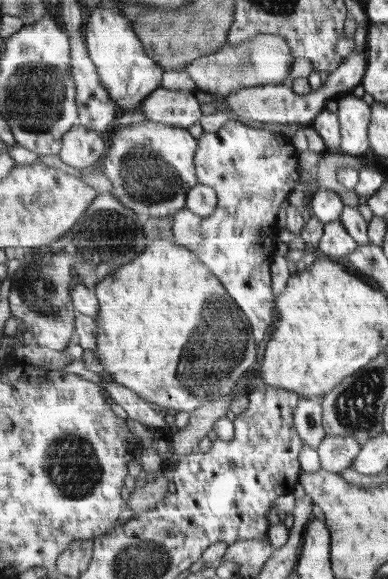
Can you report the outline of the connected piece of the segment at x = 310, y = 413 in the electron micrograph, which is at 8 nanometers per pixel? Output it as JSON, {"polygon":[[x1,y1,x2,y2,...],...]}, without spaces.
{"polygon":[[301,398,295,412,295,426,303,443,319,447,327,436,324,428,323,403,318,403,315,399]]}

